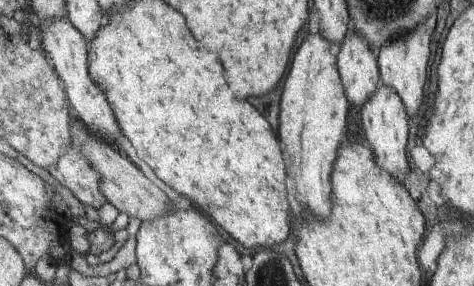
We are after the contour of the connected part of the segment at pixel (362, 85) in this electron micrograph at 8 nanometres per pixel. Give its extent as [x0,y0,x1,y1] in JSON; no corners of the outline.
[337,29,378,106]

